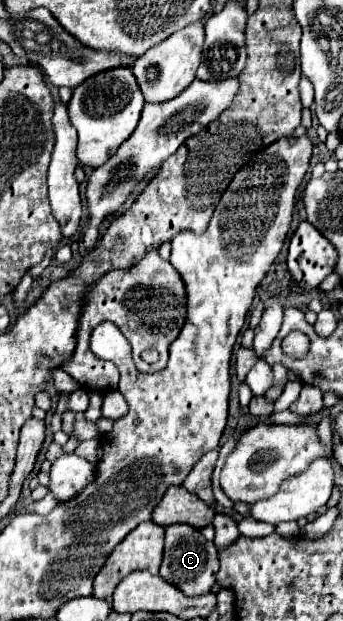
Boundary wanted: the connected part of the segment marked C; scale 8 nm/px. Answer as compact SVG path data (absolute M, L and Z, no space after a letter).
M168 525L166 527L166 545L164 545L164 561L160 567L160 577L168 583L176 585L184 595L198 597L210 593L216 583L218 571L218 551L214 543L206 541L200 529L190 525Z

